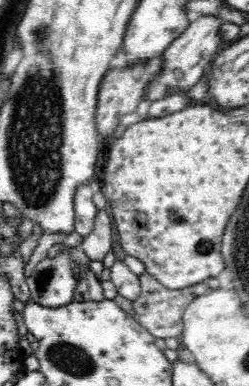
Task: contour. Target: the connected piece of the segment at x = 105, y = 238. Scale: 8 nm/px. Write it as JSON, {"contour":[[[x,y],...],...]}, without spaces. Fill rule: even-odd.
{"contour":[[[105,209],[99,210],[94,217],[92,230],[83,236],[81,251],[91,260],[102,262],[112,250],[112,217]]]}

